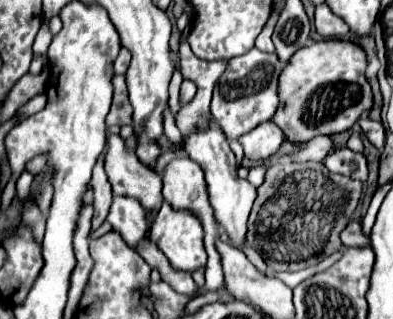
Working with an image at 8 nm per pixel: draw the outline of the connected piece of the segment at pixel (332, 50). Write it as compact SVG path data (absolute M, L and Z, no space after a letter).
M313 41L301 47L281 71L279 107L271 121L293 145L303 145L317 135L347 131L373 105L365 67L367 59L363 49L349 41Z

